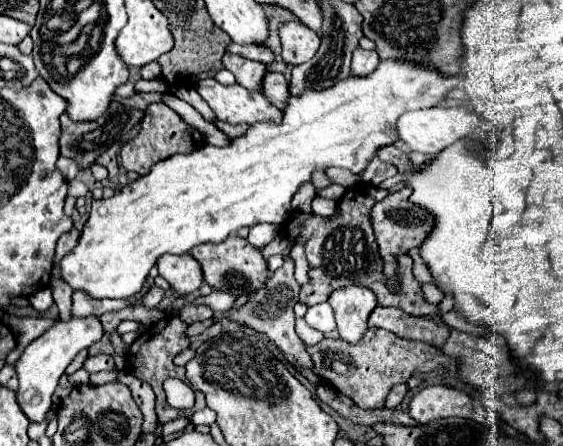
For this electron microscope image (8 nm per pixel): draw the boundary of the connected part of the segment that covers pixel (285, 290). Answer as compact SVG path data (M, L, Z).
M291 256L285 258L283 266L269 278L269 284L265 290L257 292L253 296L253 300L249 300L241 310L229 310L227 316L239 324L245 324L261 334L265 334L269 340L275 342L275 346L289 358L289 362L301 372L301 374L309 374L313 382L319 382L319 376L313 372L313 360L305 350L303 340L297 336L295 332L295 316L293 316L293 306L299 302L299 284L293 276L295 270L295 262Z

